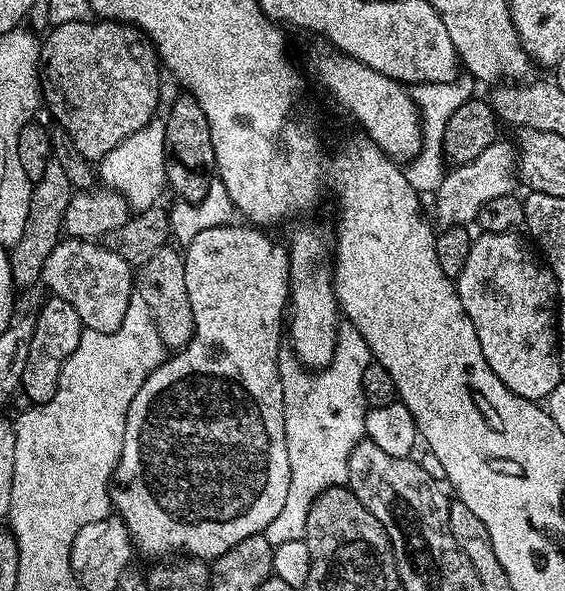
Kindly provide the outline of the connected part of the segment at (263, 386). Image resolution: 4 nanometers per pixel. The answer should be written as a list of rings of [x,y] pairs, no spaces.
[[[231,223],[220,227],[208,227],[200,231],[200,235],[189,238],[185,243],[184,283],[188,286],[188,303],[192,303],[192,319],[194,335],[185,349],[177,350],[167,356],[146,382],[136,391],[136,399],[132,399],[132,407],[128,407],[126,426],[124,427],[124,443],[118,467],[112,478],[112,505],[117,516],[126,524],[130,533],[133,548],[150,557],[158,557],[161,553],[170,553],[173,549],[183,549],[183,554],[199,559],[213,559],[224,555],[240,539],[248,539],[257,533],[265,533],[268,523],[280,515],[284,507],[284,499],[288,495],[290,468],[288,467],[288,447],[284,435],[284,406],[282,403],[282,376],[278,373],[280,356],[278,344],[284,341],[284,314],[288,309],[290,296],[290,258],[287,250],[282,249],[270,237],[265,237],[263,230],[249,224]]]

